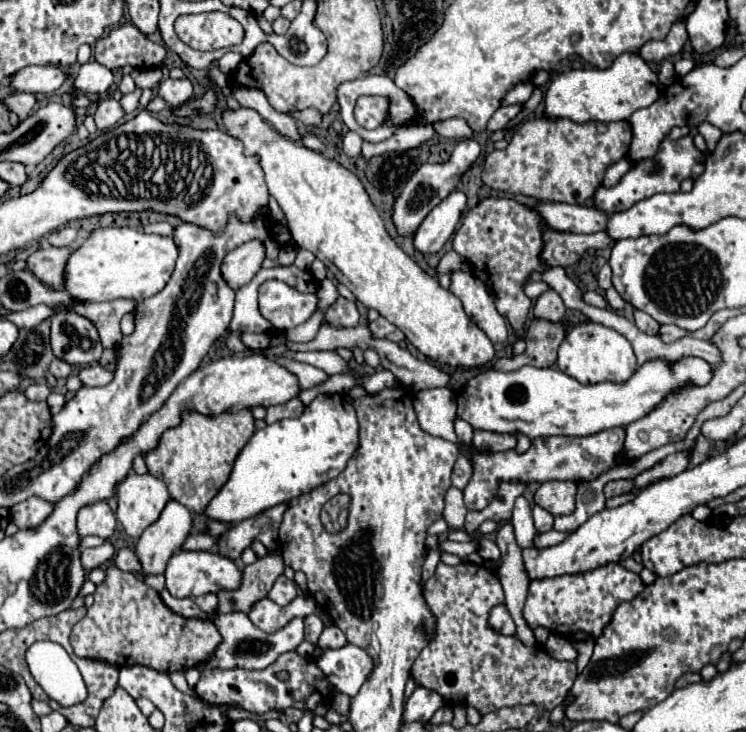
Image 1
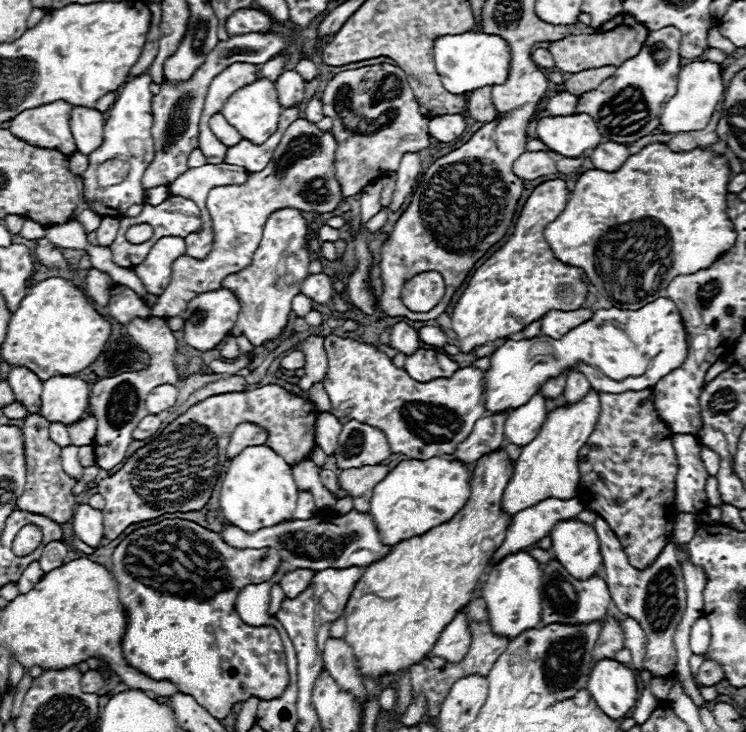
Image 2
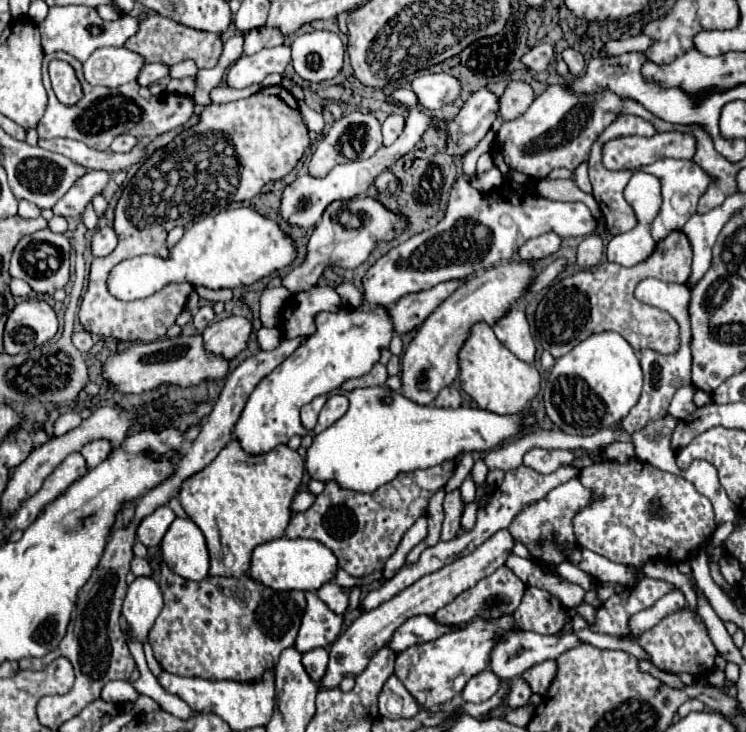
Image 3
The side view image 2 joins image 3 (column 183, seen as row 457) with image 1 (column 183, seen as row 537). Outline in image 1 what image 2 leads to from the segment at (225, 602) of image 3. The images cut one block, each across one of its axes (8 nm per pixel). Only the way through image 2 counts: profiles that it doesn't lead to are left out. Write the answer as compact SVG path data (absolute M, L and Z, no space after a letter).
M116 566L106 570L106 580L94 592L94 604L72 628L70 644L80 658L102 660L116 666L142 664L158 672L178 672L196 668L212 658L220 644L220 632L208 618L180 618L164 606L160 594Z

